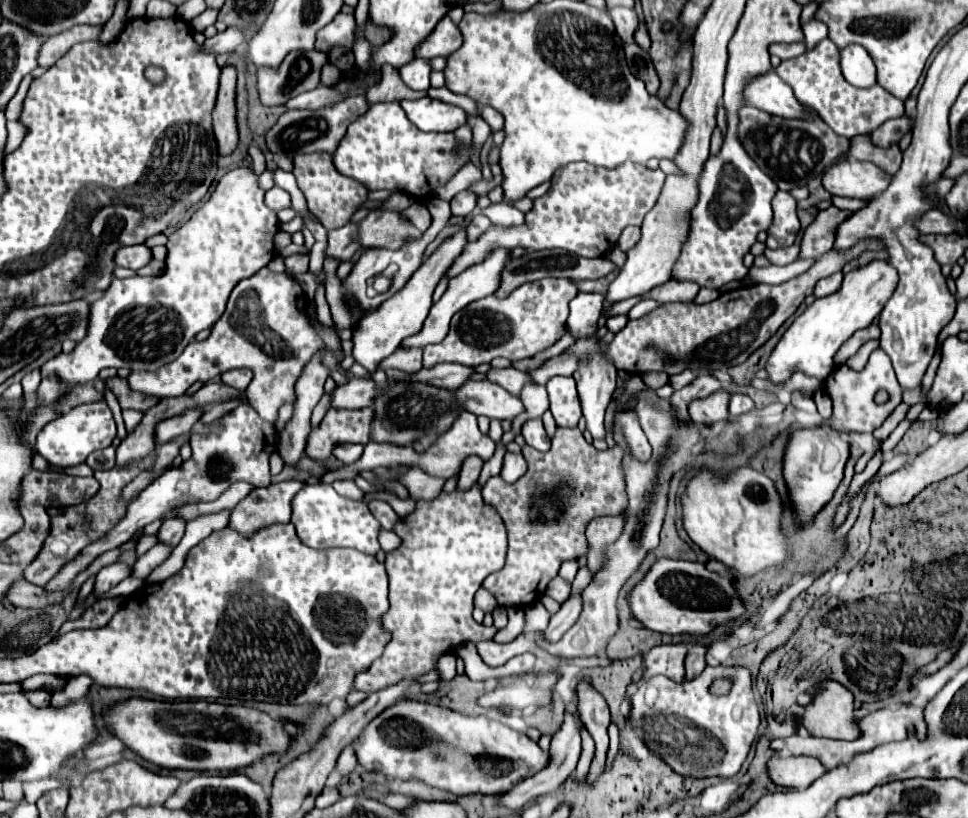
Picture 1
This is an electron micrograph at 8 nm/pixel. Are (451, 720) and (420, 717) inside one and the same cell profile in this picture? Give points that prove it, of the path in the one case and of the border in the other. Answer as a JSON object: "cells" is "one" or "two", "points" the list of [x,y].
{"cells":"one","points":[[436,723]]}

